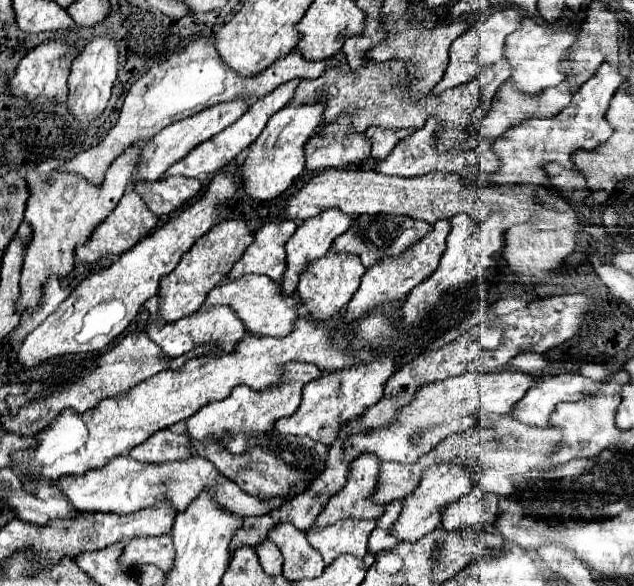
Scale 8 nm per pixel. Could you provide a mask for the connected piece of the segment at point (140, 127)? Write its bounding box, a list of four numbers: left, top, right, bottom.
[61,36,331,182]

